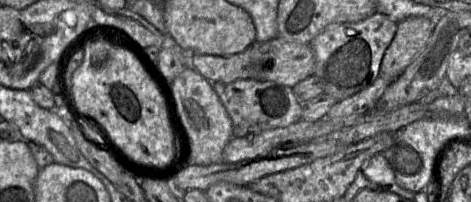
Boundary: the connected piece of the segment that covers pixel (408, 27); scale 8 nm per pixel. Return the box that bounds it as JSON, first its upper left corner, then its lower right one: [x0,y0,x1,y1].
[379,16,435,80]

